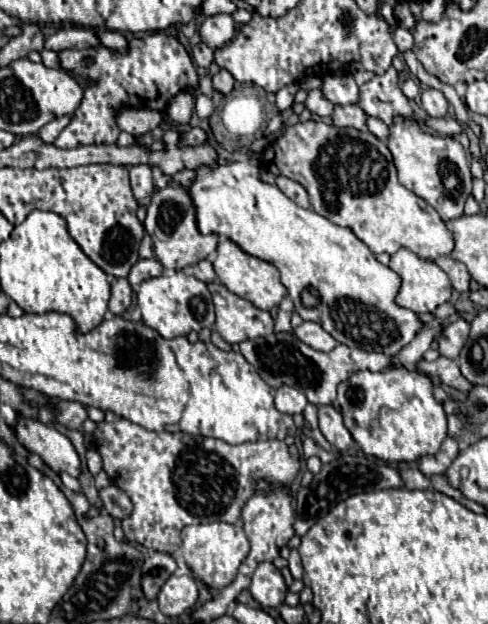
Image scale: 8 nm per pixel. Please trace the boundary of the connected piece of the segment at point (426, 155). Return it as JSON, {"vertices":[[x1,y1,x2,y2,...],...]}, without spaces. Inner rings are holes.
{"vertices":[[398,118,390,126,388,148,392,152,402,186,412,190,416,196,424,198,440,214,440,218,444,222,450,222,464,214,466,198,472,194,472,174,470,174,470,160,466,156,466,150,462,148,462,144,456,138,444,138,444,136,432,134,416,122],[442,162,450,162,450,166,454,166,454,170,456,170,456,176,460,178,460,196,456,200,450,198,450,194,446,192,446,188,442,184,442,174,440,174]]}

